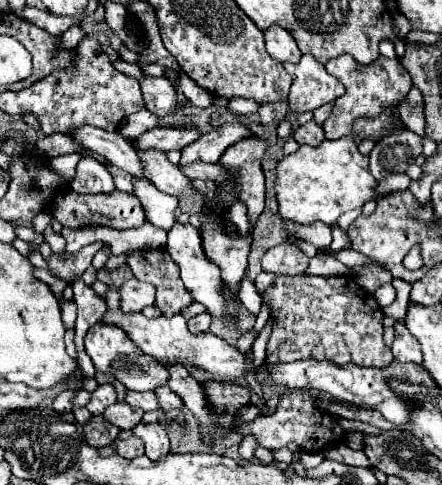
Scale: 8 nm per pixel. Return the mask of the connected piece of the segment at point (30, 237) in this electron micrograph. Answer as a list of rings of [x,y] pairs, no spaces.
[[[17,225],[17,237],[19,239],[23,239],[23,241],[27,241],[27,243],[37,243],[37,245],[41,245],[41,243],[45,243],[45,237],[43,237],[43,233],[37,233],[31,225]]]

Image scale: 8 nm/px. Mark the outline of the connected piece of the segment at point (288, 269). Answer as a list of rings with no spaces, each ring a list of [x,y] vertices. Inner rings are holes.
[[[295,243],[277,245],[269,249],[261,259],[263,271],[271,271],[277,275],[301,275],[305,273],[307,265],[309,257]]]

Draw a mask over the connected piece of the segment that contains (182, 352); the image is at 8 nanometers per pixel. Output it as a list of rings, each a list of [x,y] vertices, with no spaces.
[[[111,289],[107,295],[107,313],[103,317],[103,323],[111,323],[111,325],[119,325],[141,349],[143,353],[159,359],[159,361],[167,361],[171,365],[179,363],[179,361],[187,361],[199,369],[203,369],[211,379],[223,379],[223,381],[237,381],[247,377],[247,367],[245,367],[245,355],[239,353],[235,347],[231,347],[227,341],[223,341],[221,337],[213,335],[213,333],[199,333],[193,335],[187,329],[187,321],[183,319],[183,315],[175,315],[175,317],[157,317],[157,319],[147,319],[141,313],[131,313],[125,315],[119,311],[119,293],[115,289]]]

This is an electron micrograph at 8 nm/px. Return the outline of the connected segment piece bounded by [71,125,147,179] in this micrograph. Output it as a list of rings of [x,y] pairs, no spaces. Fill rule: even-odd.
[[[83,125],[81,129],[73,131],[71,137],[75,141],[79,141],[85,149],[91,149],[93,153],[103,155],[111,165],[127,171],[135,179],[147,179],[145,167],[143,167],[137,151],[117,131],[105,131],[99,127]]]

